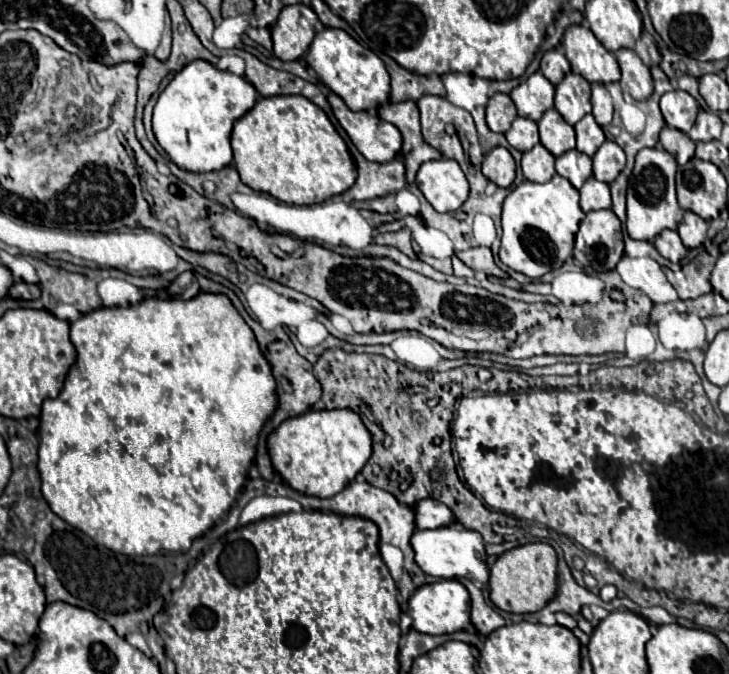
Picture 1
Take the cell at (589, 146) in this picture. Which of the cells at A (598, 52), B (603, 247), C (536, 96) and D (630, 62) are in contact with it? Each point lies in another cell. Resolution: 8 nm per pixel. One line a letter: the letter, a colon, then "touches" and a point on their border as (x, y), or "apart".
A: apart
B: apart
C: apart
D: apart

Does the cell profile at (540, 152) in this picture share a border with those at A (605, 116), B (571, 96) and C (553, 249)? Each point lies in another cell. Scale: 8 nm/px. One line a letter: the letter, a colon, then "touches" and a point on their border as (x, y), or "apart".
A: apart
B: apart
C: touches (539, 182)

